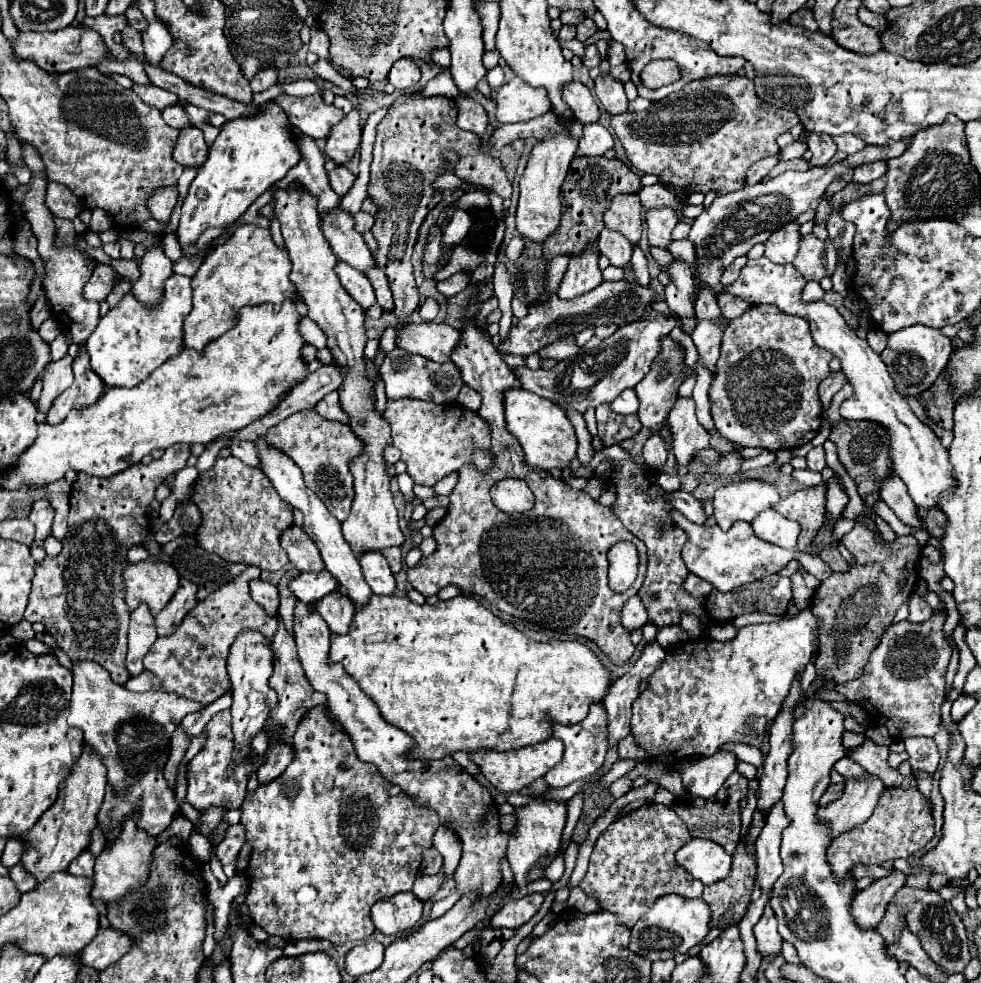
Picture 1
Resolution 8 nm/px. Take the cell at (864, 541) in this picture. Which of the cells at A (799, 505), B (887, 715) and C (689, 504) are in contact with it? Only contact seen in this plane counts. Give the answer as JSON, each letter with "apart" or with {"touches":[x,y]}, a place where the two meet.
{"A":"apart","B":{"touches":[867,661]},"C":"apart"}

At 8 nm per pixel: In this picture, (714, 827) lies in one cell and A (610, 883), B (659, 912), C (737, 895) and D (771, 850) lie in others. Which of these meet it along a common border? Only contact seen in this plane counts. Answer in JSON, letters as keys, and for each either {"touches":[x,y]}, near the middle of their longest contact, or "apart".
{"A":{"touches":[683,822]},"B":"apart","C":{"touches":[735,847]},"D":"apart"}

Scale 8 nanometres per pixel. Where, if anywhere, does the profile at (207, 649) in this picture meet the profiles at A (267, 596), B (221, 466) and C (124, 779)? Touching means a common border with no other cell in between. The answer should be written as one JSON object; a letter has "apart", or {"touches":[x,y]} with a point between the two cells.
{"A":{"touches":[257,602]},"B":{"touches":[256,566]},"C":{"touches":[183,696]}}

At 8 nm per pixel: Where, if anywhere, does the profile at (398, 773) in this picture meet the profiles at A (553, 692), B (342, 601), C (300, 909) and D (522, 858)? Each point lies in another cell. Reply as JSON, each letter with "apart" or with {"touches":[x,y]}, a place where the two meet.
{"A":{"touches":[379,709]},"B":{"touches":[324,621]},"C":{"touches":[388,780]},"D":{"touches":[507,845]}}

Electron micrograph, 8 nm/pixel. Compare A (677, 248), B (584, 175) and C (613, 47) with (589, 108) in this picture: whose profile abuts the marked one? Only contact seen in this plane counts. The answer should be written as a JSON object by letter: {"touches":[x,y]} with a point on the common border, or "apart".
{"A":"apart","B":"apart","C":"apart"}

